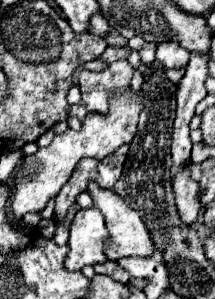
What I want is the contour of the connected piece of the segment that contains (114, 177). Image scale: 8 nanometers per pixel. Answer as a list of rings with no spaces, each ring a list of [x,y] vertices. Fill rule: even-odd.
[[[128,144],[120,146],[112,156],[106,156],[102,160],[94,160],[94,158],[80,160],[72,178],[64,184],[64,188],[56,196],[54,222],[58,226],[66,222],[66,214],[76,204],[76,196],[84,192],[90,182],[96,182],[100,188],[112,188],[122,174],[126,154],[128,154]]]

